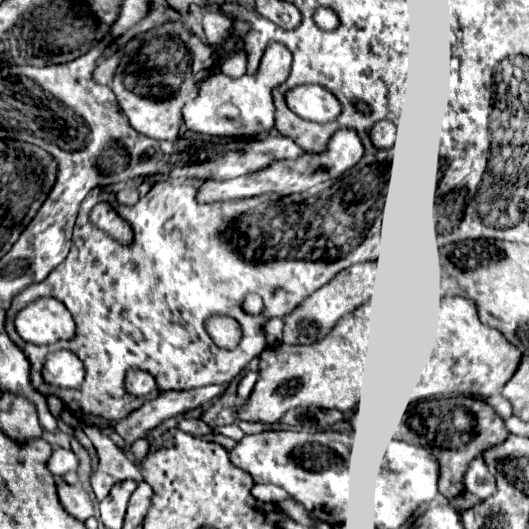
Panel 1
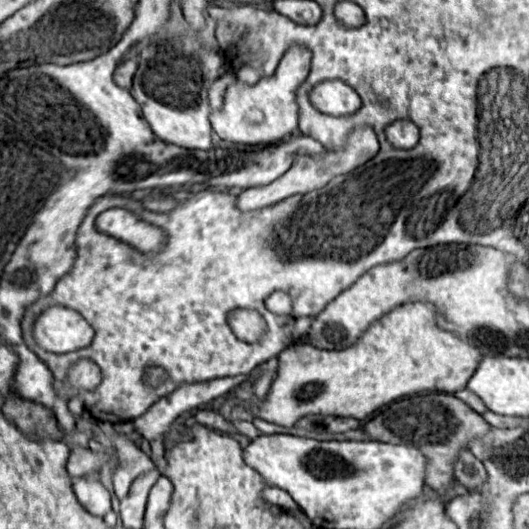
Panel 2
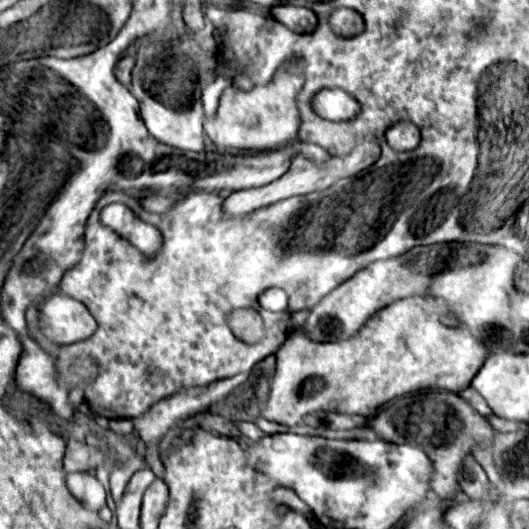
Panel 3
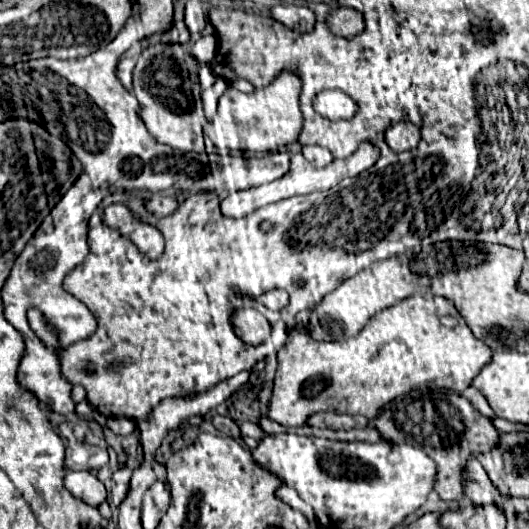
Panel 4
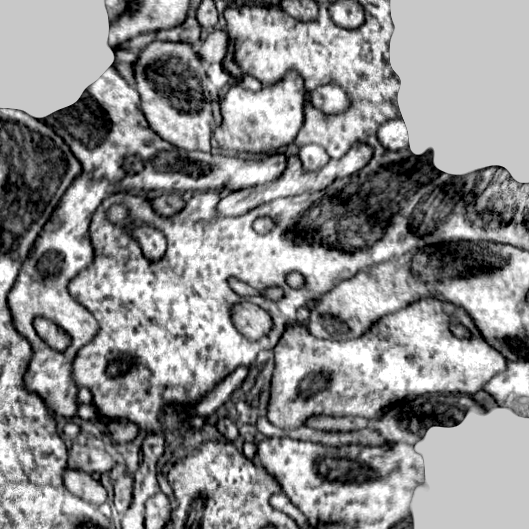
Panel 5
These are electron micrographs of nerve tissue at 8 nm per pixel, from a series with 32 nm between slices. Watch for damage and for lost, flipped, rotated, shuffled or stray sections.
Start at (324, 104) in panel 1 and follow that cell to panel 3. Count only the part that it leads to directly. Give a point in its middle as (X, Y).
(336, 106)

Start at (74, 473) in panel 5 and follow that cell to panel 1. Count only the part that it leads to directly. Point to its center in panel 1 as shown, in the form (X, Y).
(75, 503)

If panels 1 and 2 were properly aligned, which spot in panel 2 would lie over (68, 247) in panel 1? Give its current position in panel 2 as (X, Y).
(70, 256)

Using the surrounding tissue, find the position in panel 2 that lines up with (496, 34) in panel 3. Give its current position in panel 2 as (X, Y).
(493, 39)

